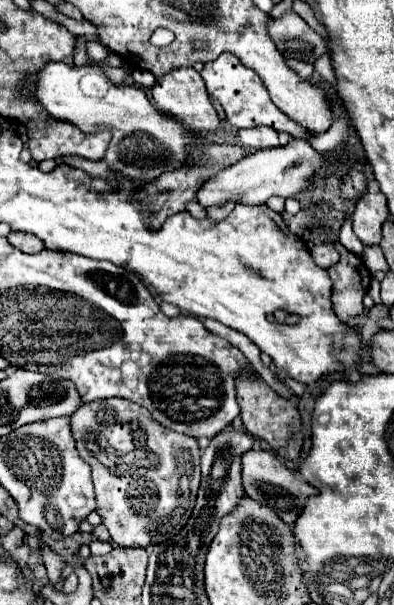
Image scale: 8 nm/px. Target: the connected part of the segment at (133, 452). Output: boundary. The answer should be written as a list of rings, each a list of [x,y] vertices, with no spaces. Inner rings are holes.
[[[107,398],[83,404],[71,416],[71,430],[81,458],[93,470],[97,514],[103,518],[103,524],[107,526],[111,540],[115,544],[123,548],[127,546],[147,548],[173,538],[187,524],[195,506],[201,480],[201,468],[199,468],[201,450],[193,436],[167,430],[157,420],[153,420],[147,408],[125,398]]]

